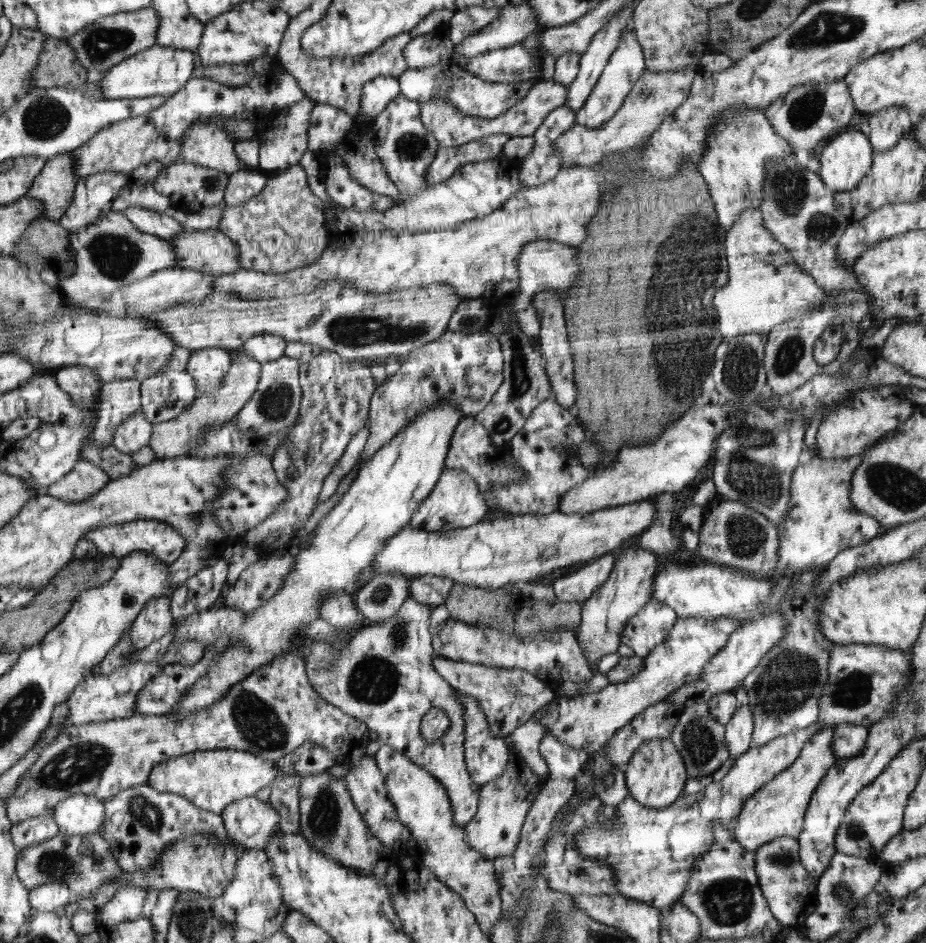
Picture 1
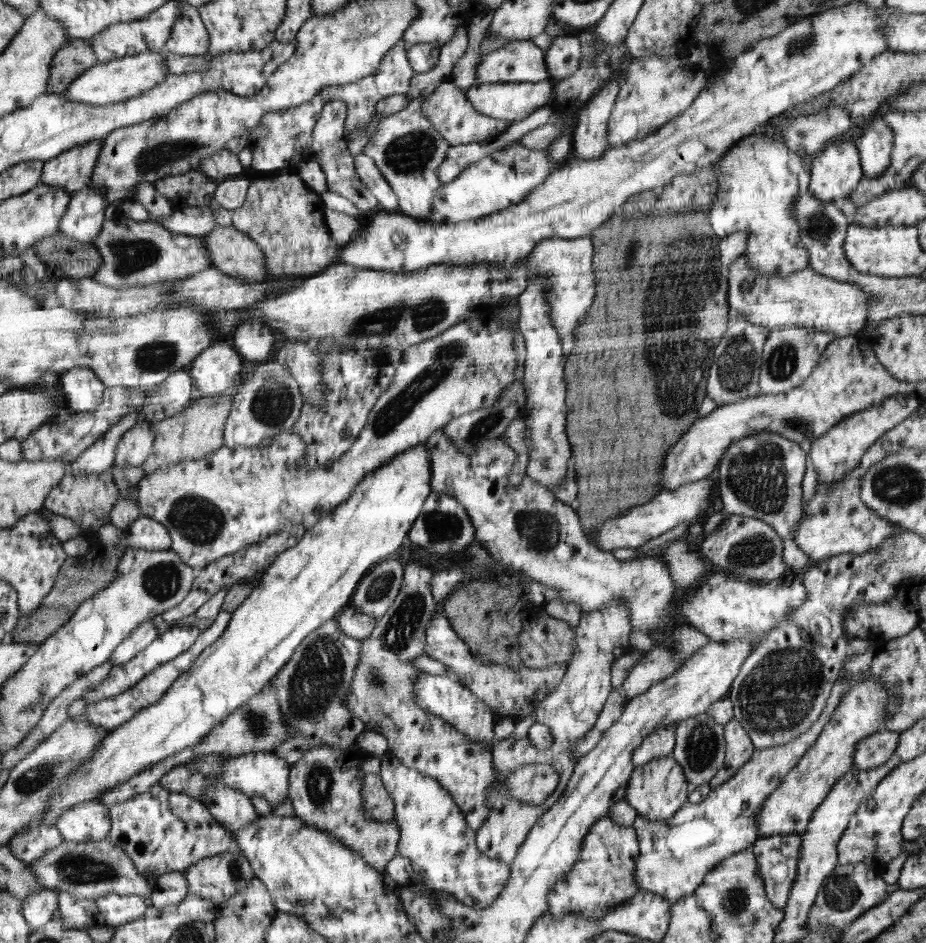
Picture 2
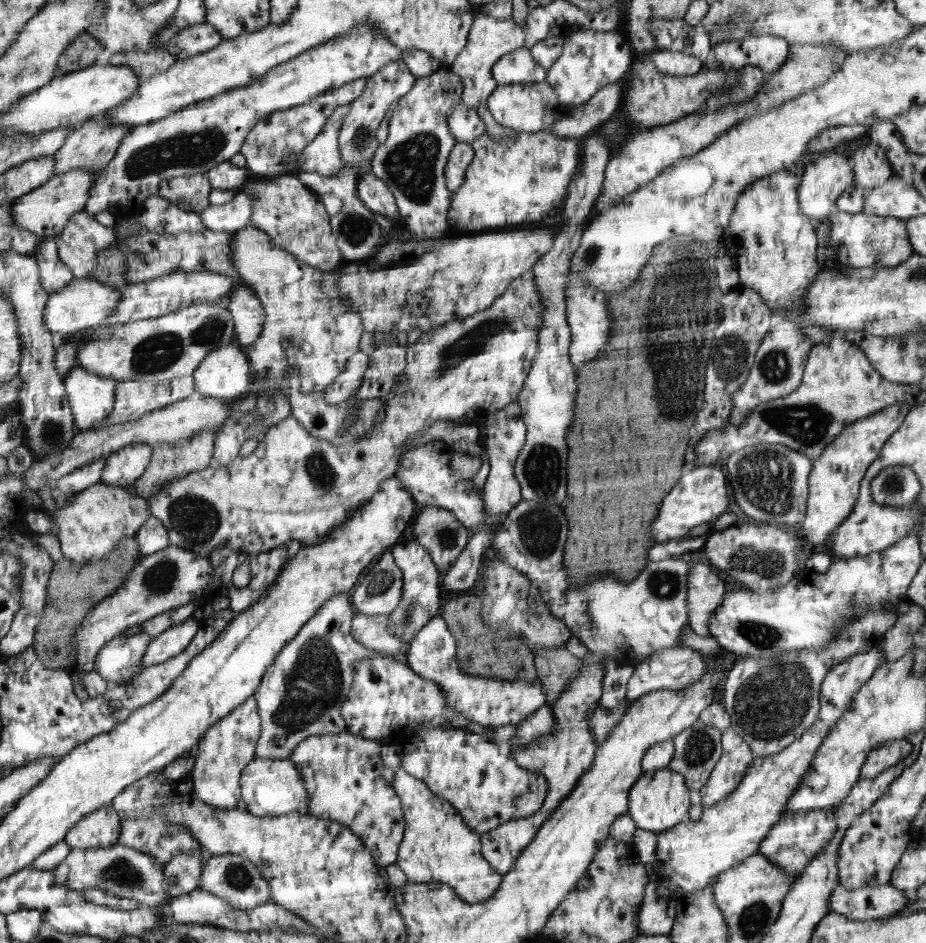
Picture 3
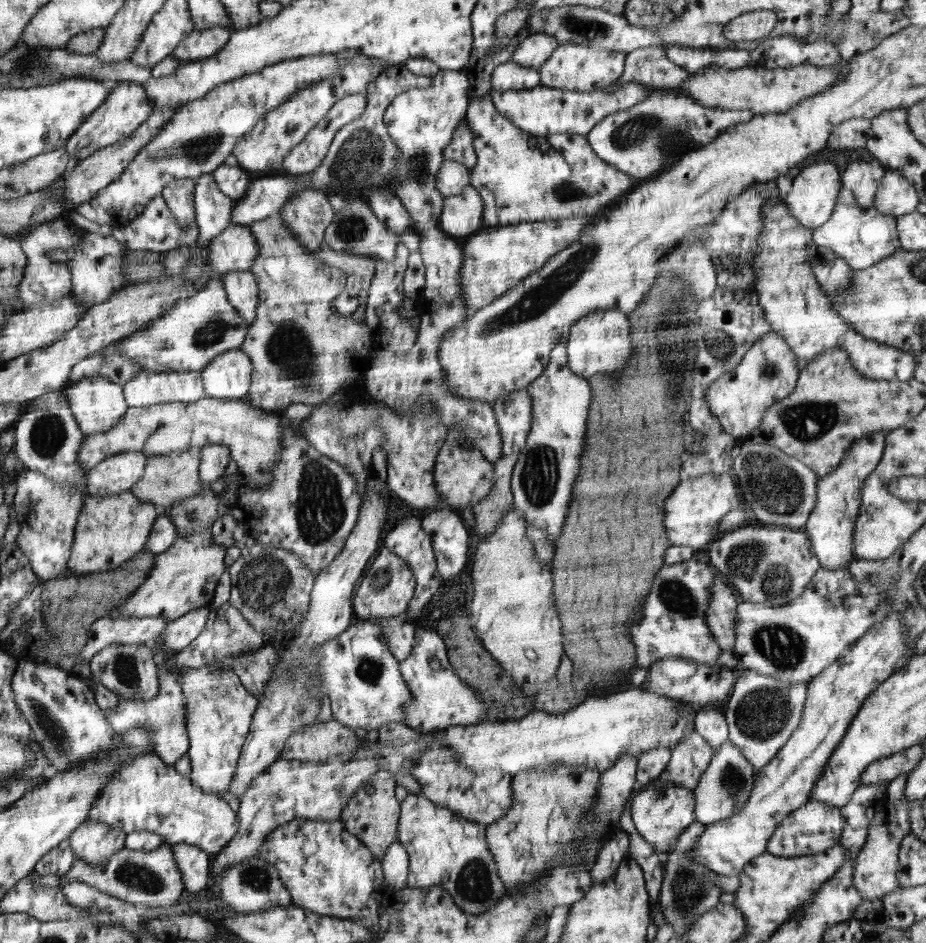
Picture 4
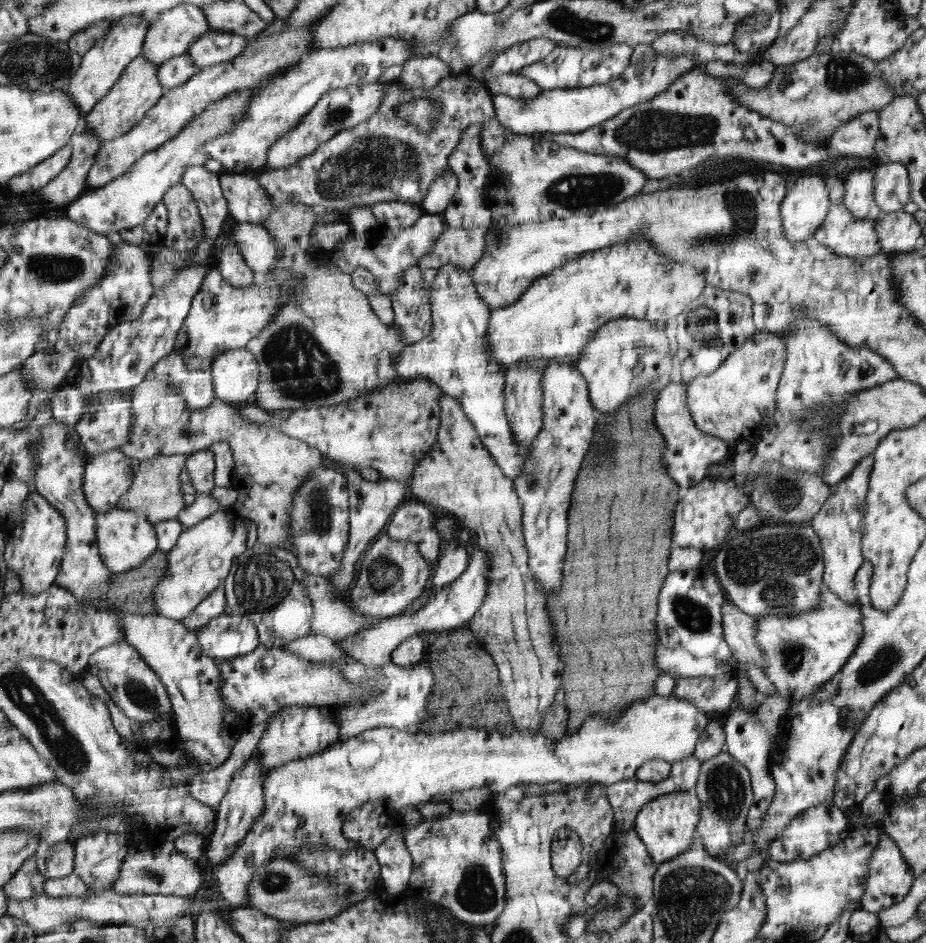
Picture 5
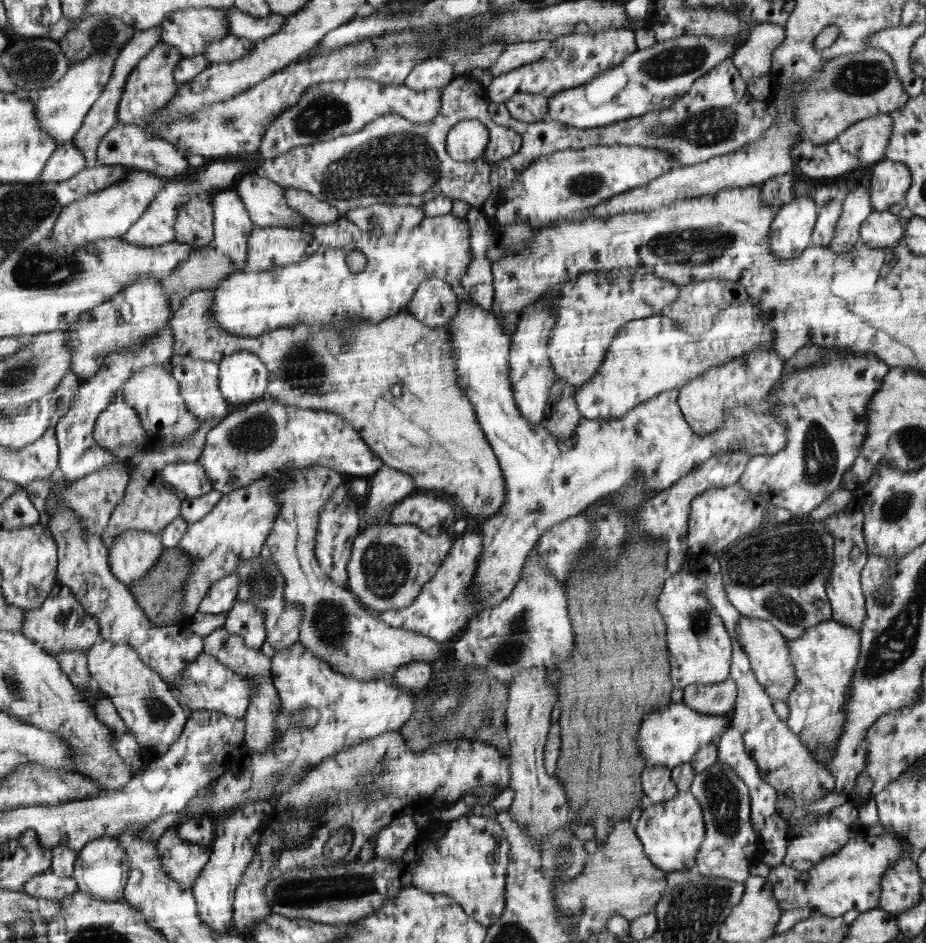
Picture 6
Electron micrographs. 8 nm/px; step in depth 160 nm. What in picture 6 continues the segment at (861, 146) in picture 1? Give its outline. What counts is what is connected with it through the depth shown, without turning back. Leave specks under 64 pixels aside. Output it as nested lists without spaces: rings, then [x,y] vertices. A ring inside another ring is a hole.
[[[795,195],[790,203],[777,210],[769,232],[770,248],[774,256],[796,258],[810,248],[818,208],[810,195]]]

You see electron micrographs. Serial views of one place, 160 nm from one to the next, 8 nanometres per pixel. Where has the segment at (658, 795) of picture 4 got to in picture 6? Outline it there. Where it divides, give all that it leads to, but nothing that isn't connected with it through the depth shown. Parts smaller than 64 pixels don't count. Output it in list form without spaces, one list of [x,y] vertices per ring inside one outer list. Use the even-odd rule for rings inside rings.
[[[690,791],[678,792],[672,800],[643,809],[635,830],[648,859],[666,874],[693,867],[707,835],[702,804]]]

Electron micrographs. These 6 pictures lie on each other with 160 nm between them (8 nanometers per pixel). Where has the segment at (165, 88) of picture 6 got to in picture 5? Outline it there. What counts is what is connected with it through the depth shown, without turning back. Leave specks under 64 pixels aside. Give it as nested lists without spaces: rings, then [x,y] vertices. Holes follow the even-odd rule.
[[[140,54],[128,64],[107,96],[87,114],[81,127],[90,129],[102,142],[122,137],[130,129],[134,129],[164,96],[166,96],[166,89],[159,81],[159,65],[155,65]]]

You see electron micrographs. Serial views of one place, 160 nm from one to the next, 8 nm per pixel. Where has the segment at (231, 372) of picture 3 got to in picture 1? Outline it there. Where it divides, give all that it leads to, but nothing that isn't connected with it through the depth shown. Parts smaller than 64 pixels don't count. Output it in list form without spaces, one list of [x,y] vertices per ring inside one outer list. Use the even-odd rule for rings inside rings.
[[[212,347],[190,352],[186,372],[194,378],[200,394],[209,393],[222,386],[223,379],[230,371],[232,358],[224,349]]]

